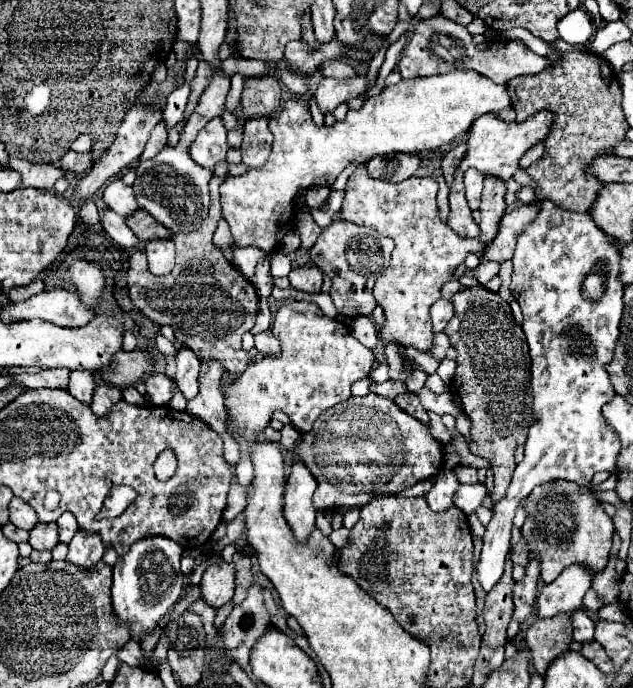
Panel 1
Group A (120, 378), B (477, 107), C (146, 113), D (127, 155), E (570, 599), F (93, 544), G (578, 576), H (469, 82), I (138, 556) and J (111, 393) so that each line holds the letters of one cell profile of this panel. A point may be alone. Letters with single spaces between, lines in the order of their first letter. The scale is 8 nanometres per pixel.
A
B H
C D
E G
F
I
J

